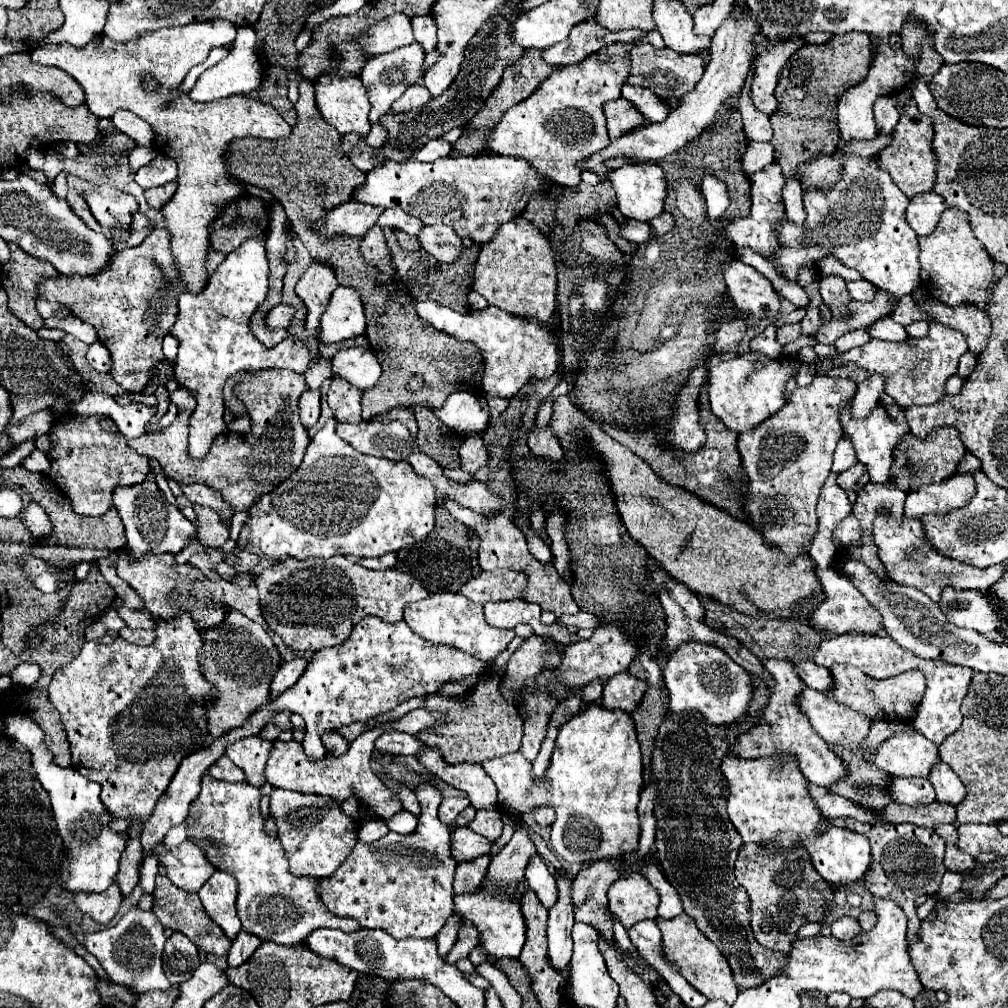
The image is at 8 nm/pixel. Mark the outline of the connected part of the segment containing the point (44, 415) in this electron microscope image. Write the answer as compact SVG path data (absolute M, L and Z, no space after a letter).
M50 410L28 416L28 420L22 422L20 426L8 426L8 432L12 436L12 444L18 446L26 440L34 440L42 434L48 434L48 428L52 428L52 412Z

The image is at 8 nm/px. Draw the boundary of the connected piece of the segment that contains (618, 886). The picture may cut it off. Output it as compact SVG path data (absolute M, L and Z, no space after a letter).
M628 872L608 888L610 910L628 930L634 924L656 918L656 908L660 904L658 892L650 886L646 876L640 872Z

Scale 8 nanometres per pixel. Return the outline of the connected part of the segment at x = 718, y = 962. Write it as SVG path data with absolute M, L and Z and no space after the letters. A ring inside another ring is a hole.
M680 914L672 920L656 920L660 930L662 930L662 944L664 944L664 952L666 956L678 966L678 970L682 972L682 976L700 992L704 994L708 1000L714 998L722 998L728 1004L734 1004L738 988L732 976L732 970L728 966L728 962L724 960L724 956L720 956L720 950L712 944L712 940L708 940L694 924L694 920L686 914Z

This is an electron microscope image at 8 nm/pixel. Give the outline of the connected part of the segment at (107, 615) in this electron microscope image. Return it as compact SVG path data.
M108 608L102 616L100 616L100 622L104 622L110 630L122 630L122 628L126 628L124 626L124 620L120 620L120 616L118 616L118 612L116 610L112 610L112 608Z

